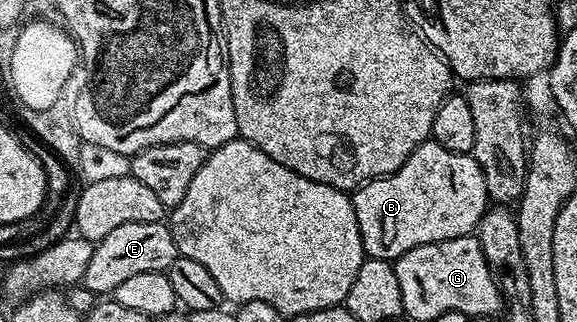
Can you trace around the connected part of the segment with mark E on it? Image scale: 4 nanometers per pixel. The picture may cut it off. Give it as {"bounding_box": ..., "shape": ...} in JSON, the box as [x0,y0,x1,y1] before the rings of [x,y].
{"bounding_box":[82,222,178,297],"shape":[[[167,222],[131,223],[113,229],[95,244],[93,257],[86,266],[82,285],[97,297],[115,293],[122,281],[127,281],[137,273],[167,272],[168,267],[178,257],[172,228]]]}

